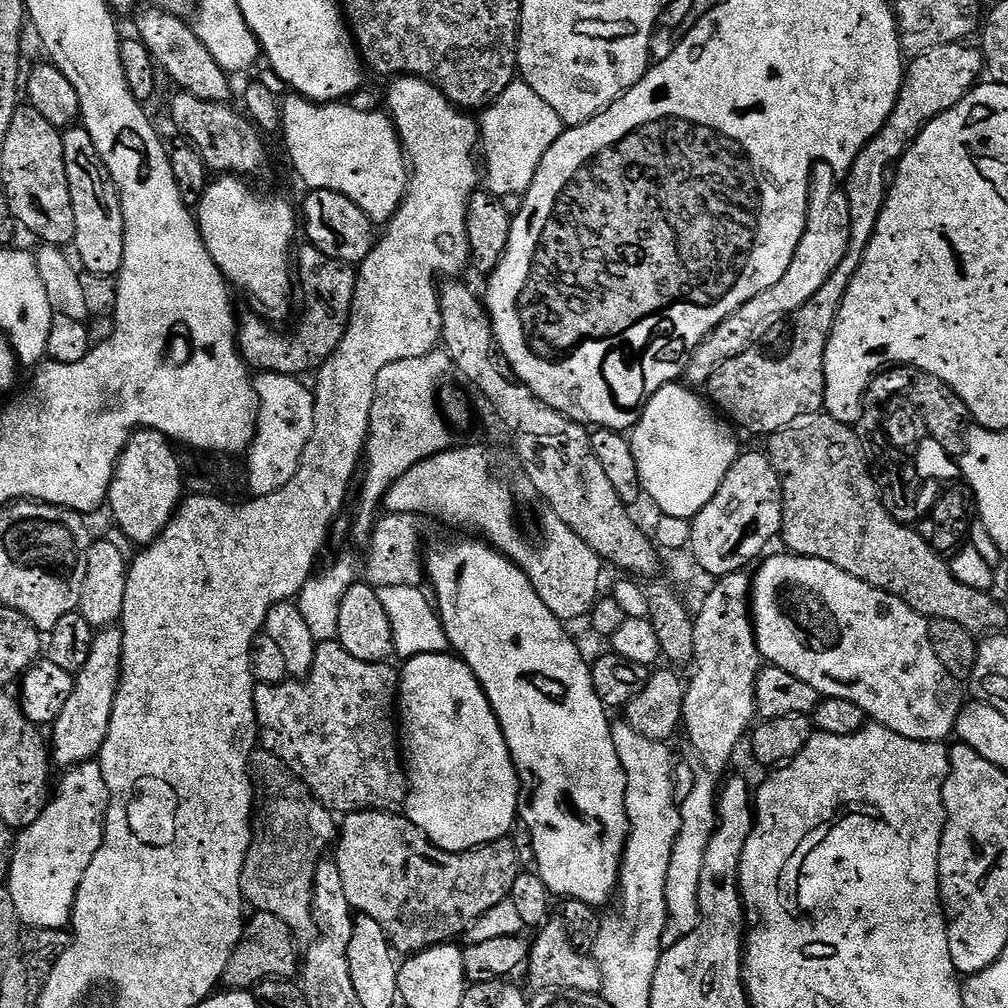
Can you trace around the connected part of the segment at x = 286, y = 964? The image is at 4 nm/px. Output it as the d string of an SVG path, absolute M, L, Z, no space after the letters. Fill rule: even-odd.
M256 912L253 917L253 920L251 917L245 923L242 938L238 942L234 954L230 954L230 962L226 966L222 981L225 989L252 990L264 980L273 978L292 980L295 972L297 975L298 969L301 967L302 960L298 952L296 956L298 940L292 928L286 926L286 922L282 922L282 918L269 912Z

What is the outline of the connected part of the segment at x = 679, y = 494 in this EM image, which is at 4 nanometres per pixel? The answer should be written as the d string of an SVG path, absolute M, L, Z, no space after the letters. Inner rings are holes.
M680 382L658 390L630 432L643 495L647 499L649 496L663 515L683 520L697 516L702 506L718 494L722 478L742 452L733 425L721 418L703 395L695 396L691 391L695 392Z

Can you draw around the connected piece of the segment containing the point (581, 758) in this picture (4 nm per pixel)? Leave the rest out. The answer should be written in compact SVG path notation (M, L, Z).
M480 538L472 539L476 540L456 540L453 542L453 544L440 544L437 546L436 552L430 553L429 556L427 553L426 576L429 581L430 579L432 579L433 589L431 588L431 591L434 593L434 603L436 606L436 611L440 614L440 621L442 622L442 626L444 627L444 633L446 633L446 635L448 636L448 643L450 645L451 651L455 653L455 655L459 656L466 666L470 666L470 670L478 678L478 682L482 686L482 690L486 694L486 698L490 702L490 706L494 710L494 714L498 718L502 734L506 738L506 746L510 750L512 761L514 762L514 766L516 767L516 772L520 776L520 811L518 813L518 816L522 821L523 827L528 831L530 838L532 839L532 846L534 848L534 854L536 855L536 860L534 863L535 871L539 872L540 877L542 878L542 882L546 882L546 886L551 890L553 897L567 898L570 900L581 900L582 902L586 902L587 904L593 906L601 906L600 904L606 903L607 900L611 898L611 896L613 899L614 893L617 891L618 877L620 875L620 861L624 858L624 843L628 840L628 811L626 810L626 773L624 773L624 771L622 770L622 762L618 758L618 750L614 750L612 724L610 723L610 719L608 720L608 716L610 716L609 709L605 708L604 703L601 702L601 700L598 698L598 694L594 690L592 670L589 661L587 659L584 661L584 656L582 653L580 653L579 646L576 645L574 641L572 641L571 634L564 632L564 628L566 628L565 621L559 620L558 617L556 617L556 615L554 615L550 610L550 606L546 606L546 602L542 602L542 598L538 598L538 590L534 590L534 586L530 582L528 575L525 574L525 572L523 572L518 565L516 565L515 560L509 560L508 557L503 556L503 554L500 552L497 552L491 544L485 542Z

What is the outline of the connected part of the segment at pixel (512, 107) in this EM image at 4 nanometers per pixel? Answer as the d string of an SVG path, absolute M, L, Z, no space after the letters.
M519 78L506 86L500 97L483 109L481 116L484 117L479 117L478 123L482 145L482 176L487 191L501 198L519 197L534 182L534 174L542 158L546 158L546 150L558 142L566 125L560 121L558 114L554 114L553 108L547 102L542 102L542 98L530 90L528 83Z

